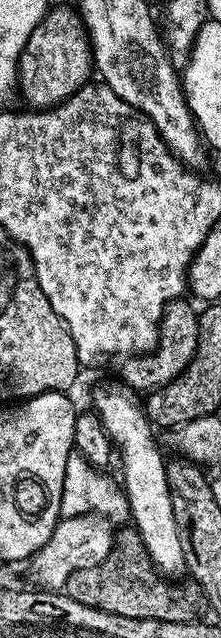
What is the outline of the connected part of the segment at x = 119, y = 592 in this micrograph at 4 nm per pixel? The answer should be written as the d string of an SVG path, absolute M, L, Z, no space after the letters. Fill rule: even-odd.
M134 525L123 527L124 530L114 531L111 551L105 560L101 560L101 564L93 568L81 568L69 576L65 587L67 595L77 600L77 604L125 618L148 618L158 622L196 621L194 596L185 587L174 586L171 583L174 581L160 575Z

